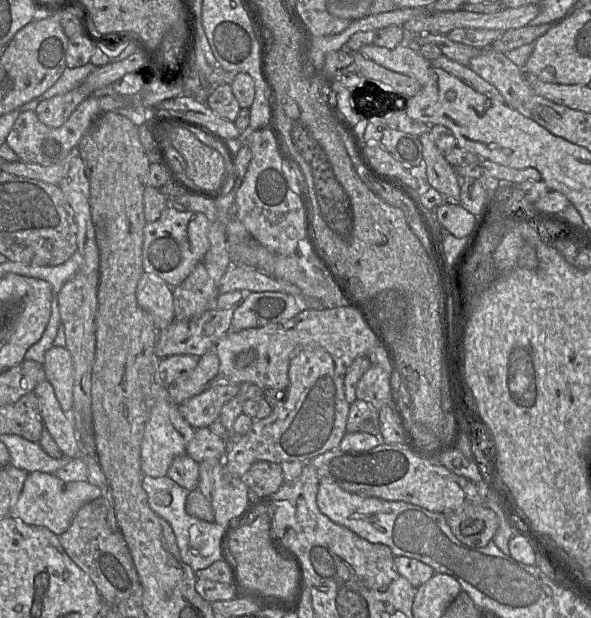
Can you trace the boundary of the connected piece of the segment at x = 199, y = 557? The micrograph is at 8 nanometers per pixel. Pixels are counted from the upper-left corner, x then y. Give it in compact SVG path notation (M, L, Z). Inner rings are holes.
M144 476L142 487L147 493L150 508L170 524L176 537L181 558L191 566L195 573L209 567L217 560L223 561L222 544L229 522L223 527L215 522L206 522L188 515L185 511L185 504L190 491L178 485L168 476L157 478ZM159 491L167 491L172 496L172 502L169 506L157 504L156 494Z

